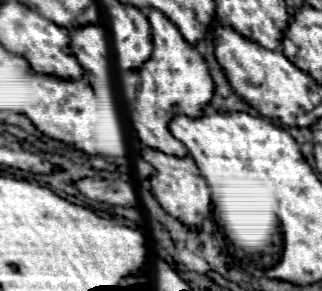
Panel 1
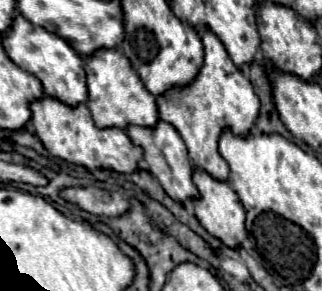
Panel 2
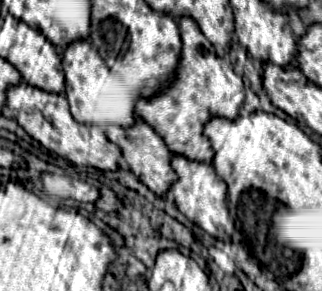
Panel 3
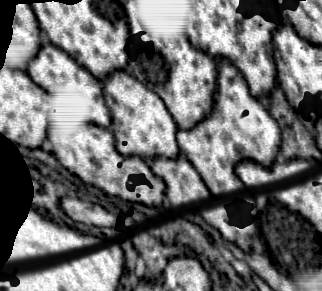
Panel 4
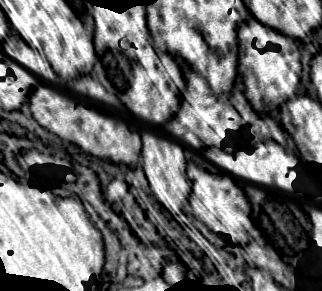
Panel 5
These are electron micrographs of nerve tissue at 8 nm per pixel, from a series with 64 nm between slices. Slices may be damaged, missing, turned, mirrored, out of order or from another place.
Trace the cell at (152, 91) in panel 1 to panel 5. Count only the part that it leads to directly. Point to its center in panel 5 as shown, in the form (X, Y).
(205, 124)

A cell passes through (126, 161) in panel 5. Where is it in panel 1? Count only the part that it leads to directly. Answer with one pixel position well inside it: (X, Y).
(67, 110)

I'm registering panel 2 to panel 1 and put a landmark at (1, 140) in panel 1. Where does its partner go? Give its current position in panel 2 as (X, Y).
(9, 156)

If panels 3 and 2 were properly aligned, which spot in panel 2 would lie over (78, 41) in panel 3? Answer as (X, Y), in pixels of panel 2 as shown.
(110, 55)

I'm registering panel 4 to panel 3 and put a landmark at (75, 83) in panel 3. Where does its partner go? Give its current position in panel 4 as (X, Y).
(116, 110)

